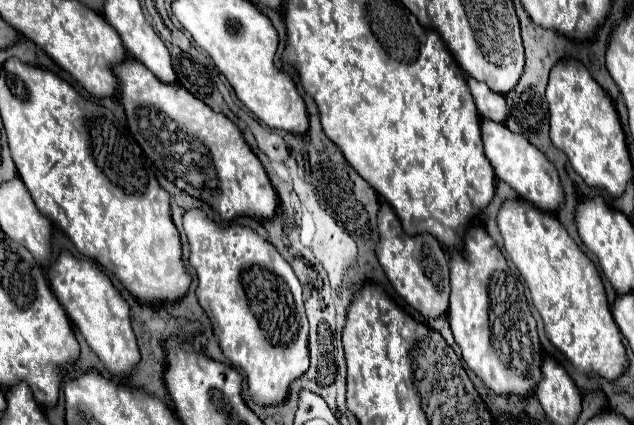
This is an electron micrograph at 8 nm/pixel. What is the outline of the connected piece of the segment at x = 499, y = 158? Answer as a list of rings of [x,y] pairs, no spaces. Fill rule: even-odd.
[[[491,120],[481,122],[483,132],[483,144],[485,144],[485,156],[493,164],[495,176],[503,182],[507,182],[519,198],[535,204],[543,212],[557,212],[557,206],[563,202],[563,188],[557,176],[555,166],[547,160],[539,148],[531,146],[529,140],[523,140],[523,136],[515,136],[505,124],[495,124]]]

